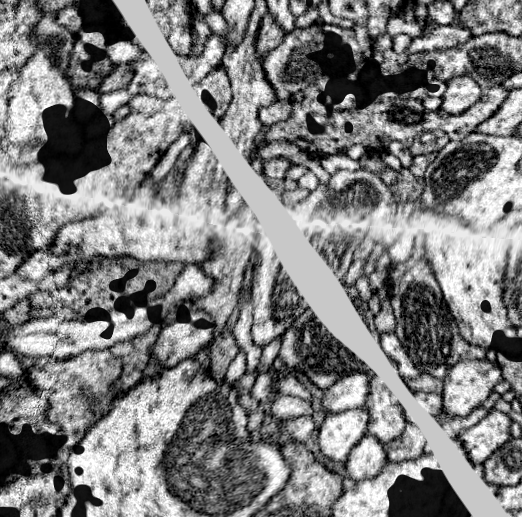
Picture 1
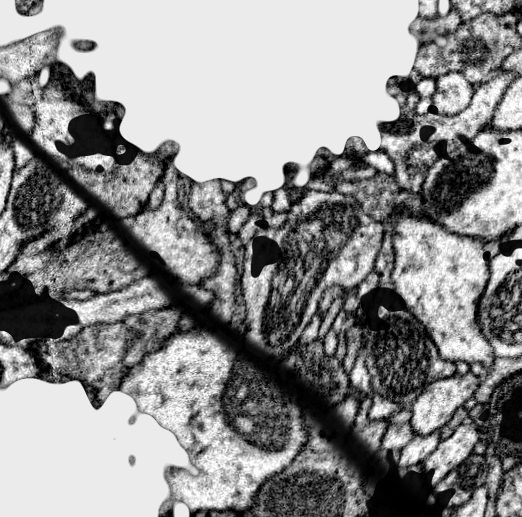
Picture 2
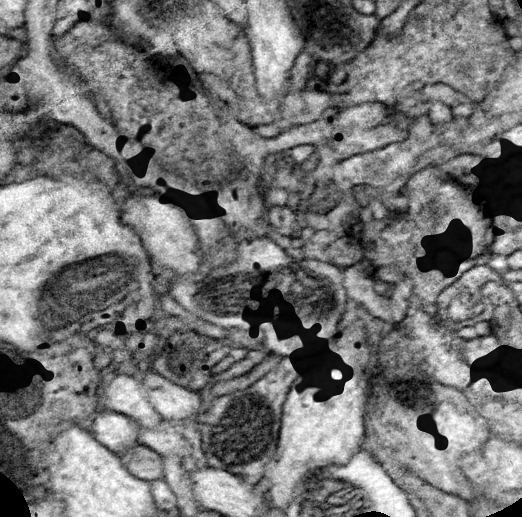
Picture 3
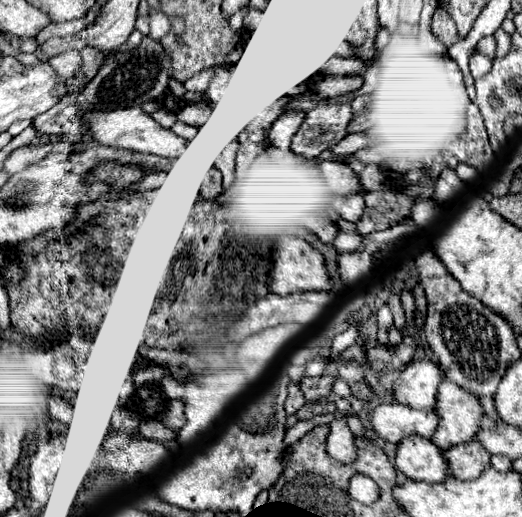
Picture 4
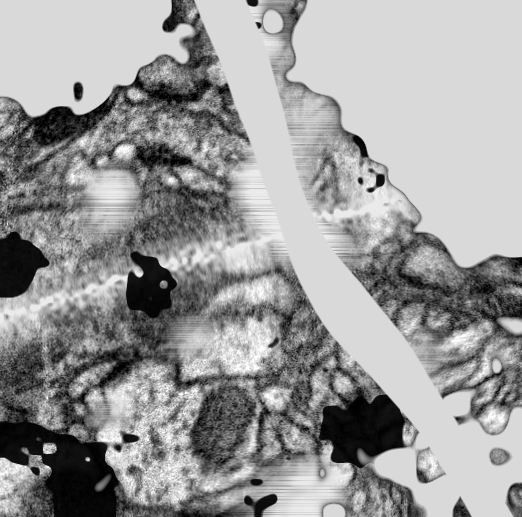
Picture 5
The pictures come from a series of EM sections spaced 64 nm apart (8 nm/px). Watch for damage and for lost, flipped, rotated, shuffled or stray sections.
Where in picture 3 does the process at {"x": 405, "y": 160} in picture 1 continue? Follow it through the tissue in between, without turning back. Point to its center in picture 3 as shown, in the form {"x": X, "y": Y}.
{"x": 399, "y": 301}

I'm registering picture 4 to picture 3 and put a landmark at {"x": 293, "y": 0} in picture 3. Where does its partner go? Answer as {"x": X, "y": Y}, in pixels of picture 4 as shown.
{"x": 95, "y": 96}

